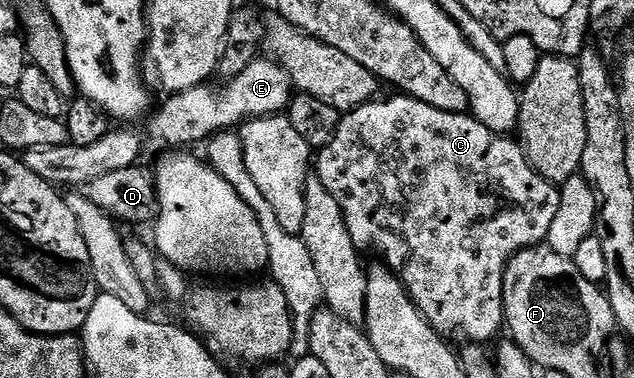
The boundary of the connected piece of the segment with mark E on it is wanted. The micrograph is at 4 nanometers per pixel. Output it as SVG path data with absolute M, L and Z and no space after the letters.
M258 57L239 77L228 80L216 91L213 85L192 87L170 94L159 111L148 116L149 135L165 149L185 149L188 143L204 144L212 135L240 128L249 120L284 112L295 88L280 64L269 57Z

